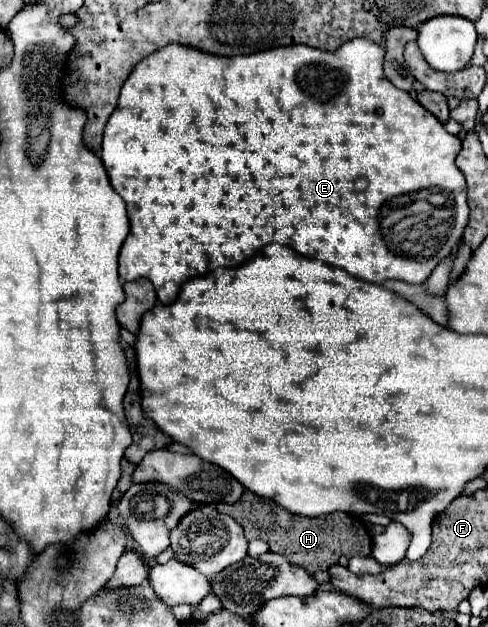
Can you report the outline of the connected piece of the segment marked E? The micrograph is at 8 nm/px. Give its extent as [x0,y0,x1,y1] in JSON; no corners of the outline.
[101,38,469,304]

